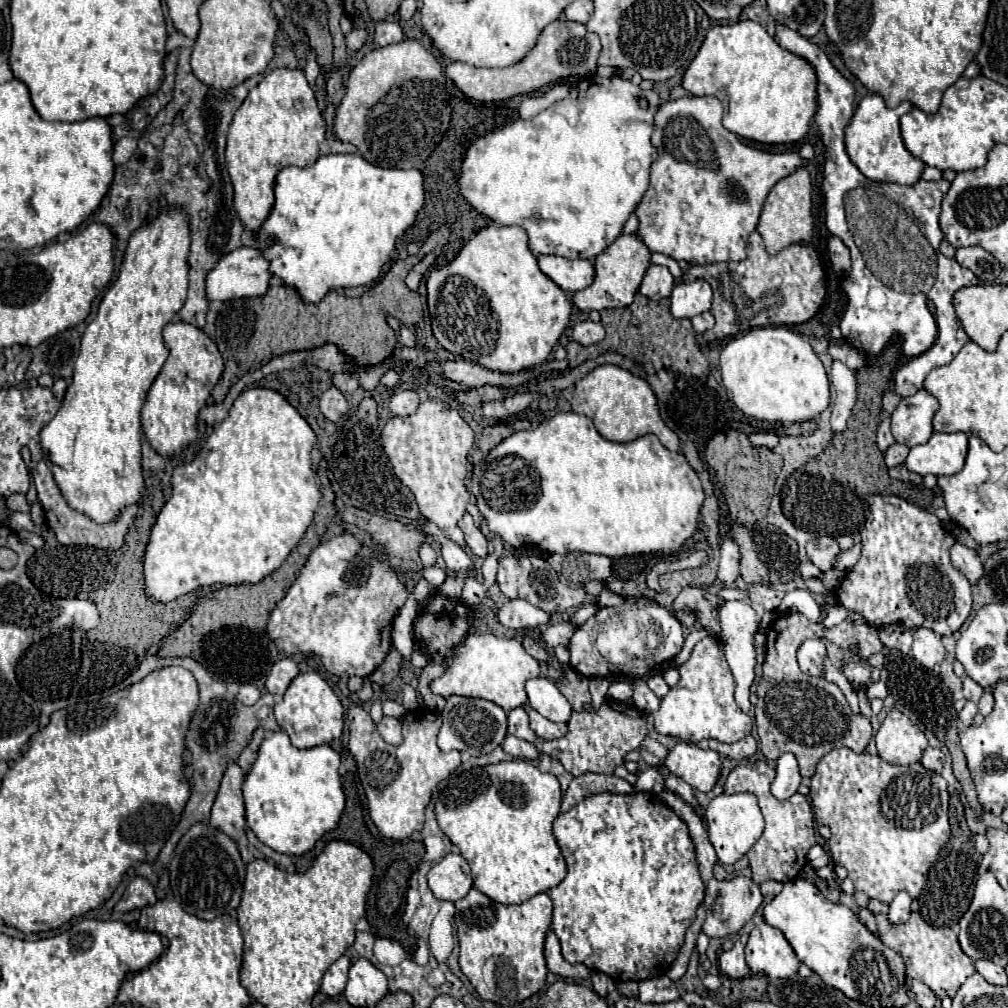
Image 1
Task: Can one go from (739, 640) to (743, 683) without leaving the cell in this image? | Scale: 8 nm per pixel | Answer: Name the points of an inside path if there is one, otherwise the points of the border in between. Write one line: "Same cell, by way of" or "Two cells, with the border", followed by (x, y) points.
Same cell, by way of (746, 662)

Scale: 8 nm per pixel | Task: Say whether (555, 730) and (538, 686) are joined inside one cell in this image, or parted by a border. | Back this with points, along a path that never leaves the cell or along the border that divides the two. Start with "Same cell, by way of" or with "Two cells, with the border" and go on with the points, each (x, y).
Two cells, with the border (527, 705), (531, 707), (531, 709), (535, 709), (535, 711), (538, 711), (543, 717), (545, 717), (545, 719), (553, 721), (553, 723), (566, 722)

